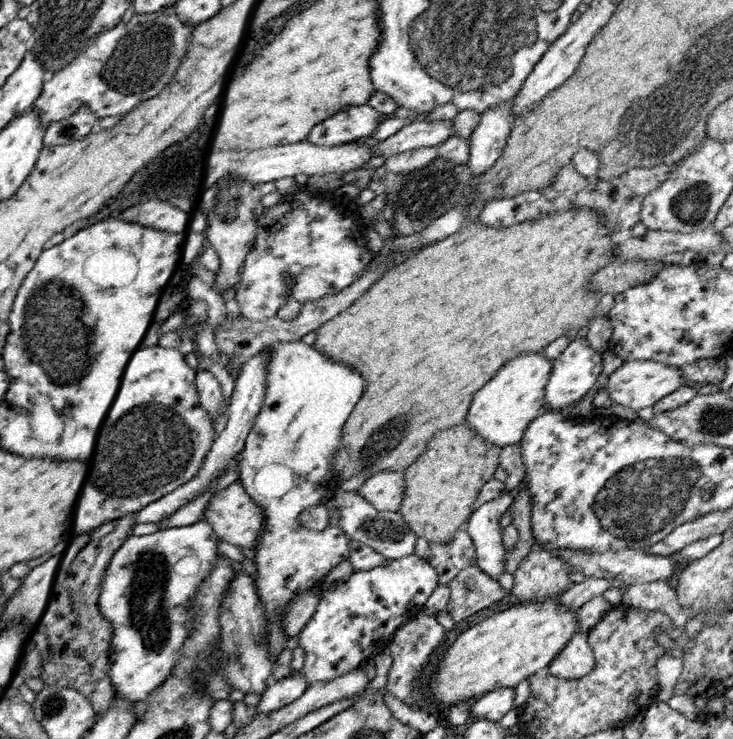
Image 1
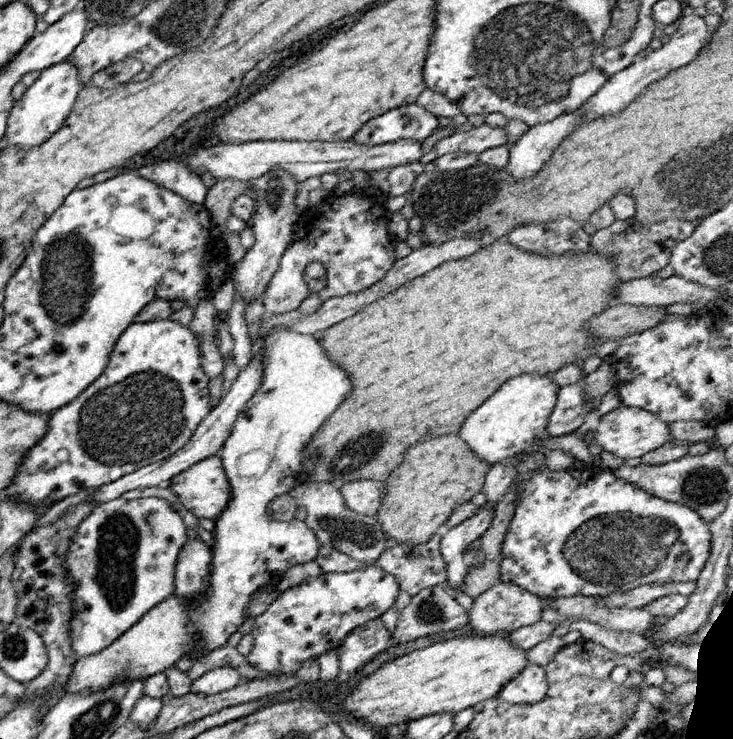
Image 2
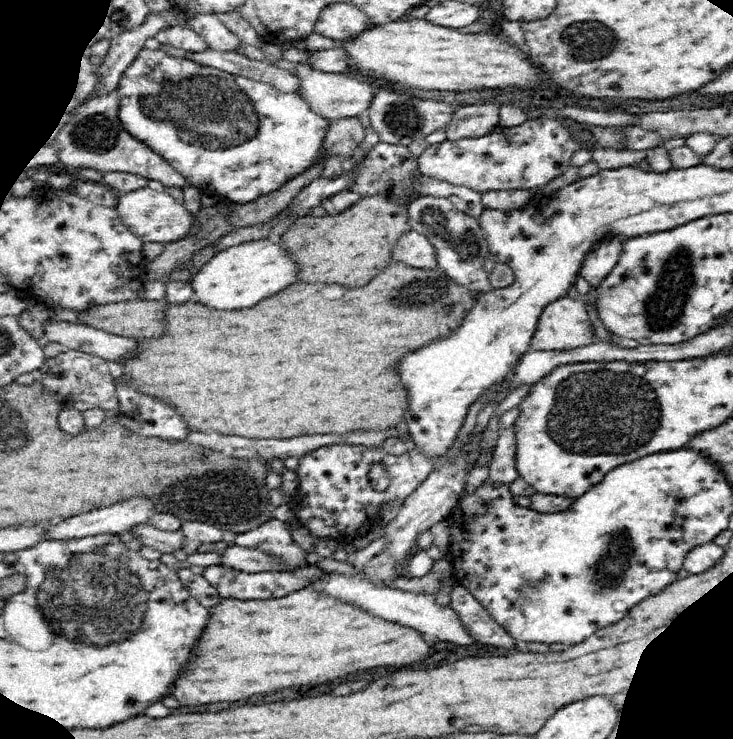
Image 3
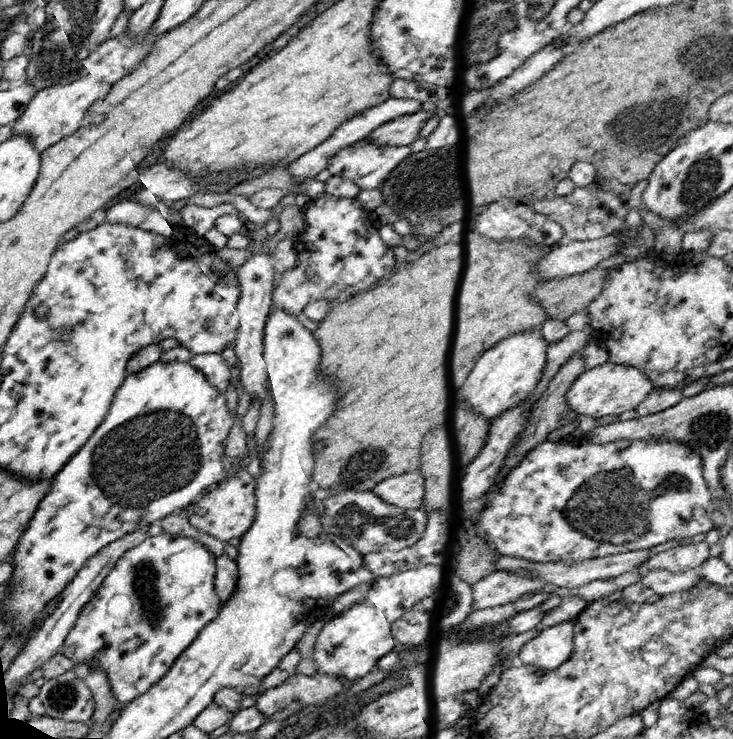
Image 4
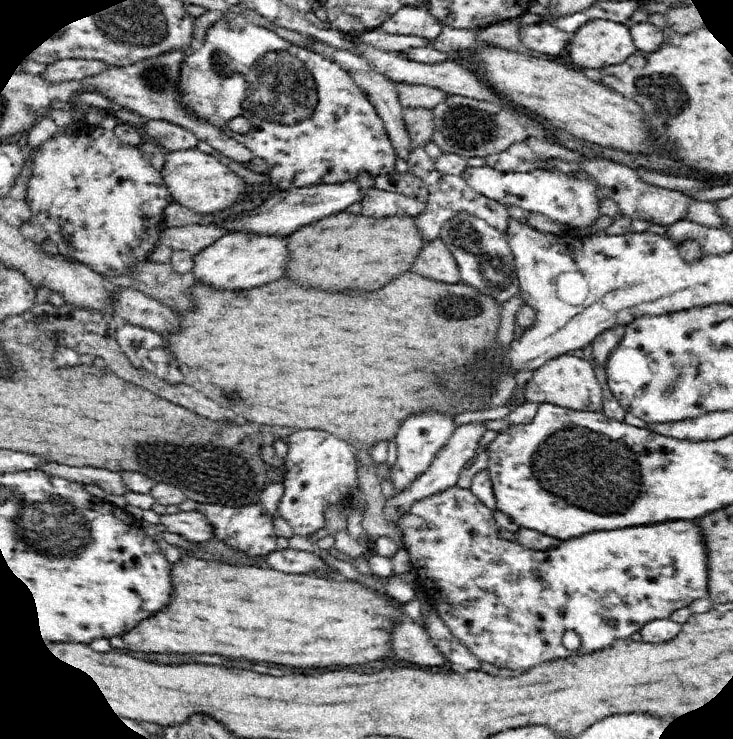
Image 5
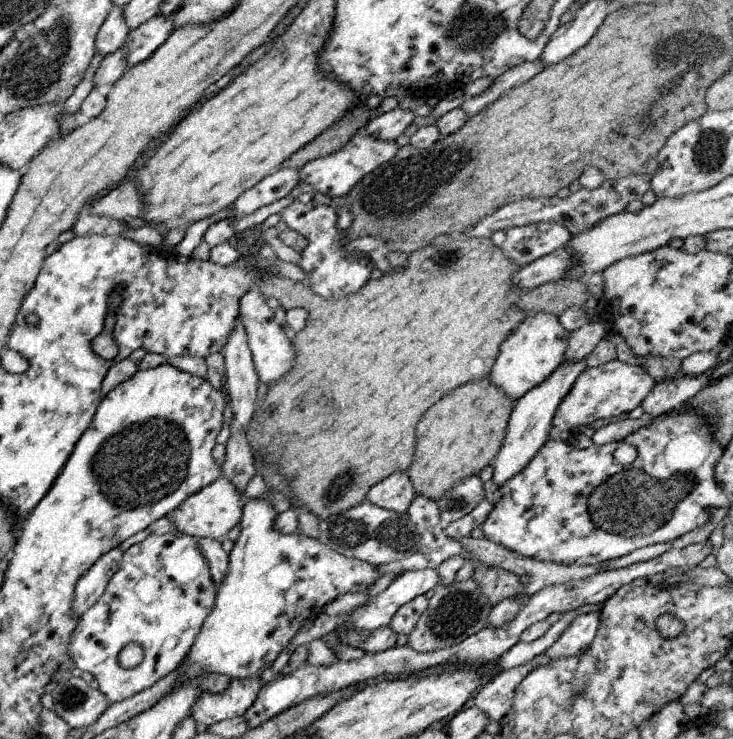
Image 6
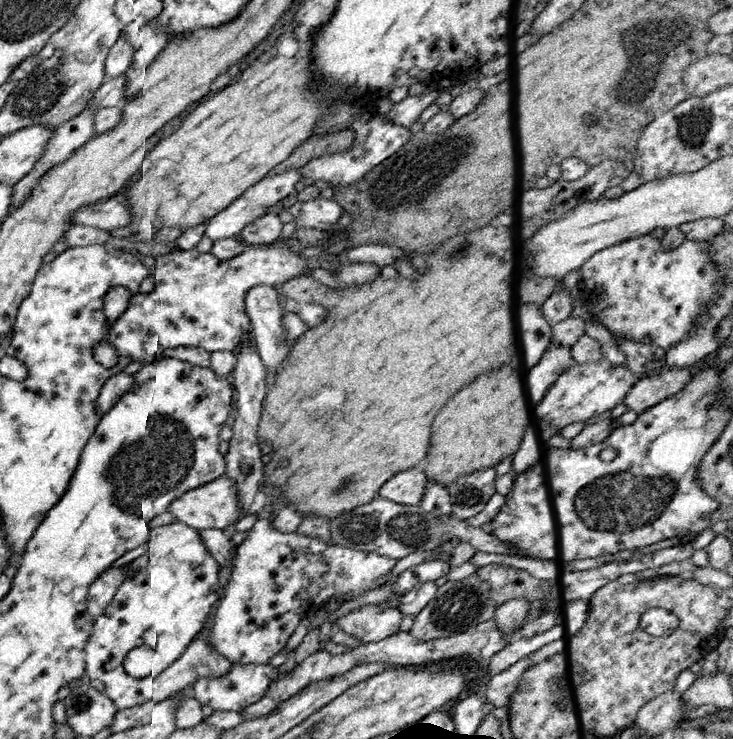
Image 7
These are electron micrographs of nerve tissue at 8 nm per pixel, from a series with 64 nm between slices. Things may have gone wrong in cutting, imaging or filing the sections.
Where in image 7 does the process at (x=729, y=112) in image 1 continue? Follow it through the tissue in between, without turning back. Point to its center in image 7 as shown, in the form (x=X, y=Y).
(x=709, y=73)

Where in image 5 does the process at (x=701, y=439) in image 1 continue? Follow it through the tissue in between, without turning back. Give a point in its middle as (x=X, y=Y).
(x=151, y=87)

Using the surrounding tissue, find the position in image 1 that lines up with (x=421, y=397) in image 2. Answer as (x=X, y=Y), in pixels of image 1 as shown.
(x=422, y=389)

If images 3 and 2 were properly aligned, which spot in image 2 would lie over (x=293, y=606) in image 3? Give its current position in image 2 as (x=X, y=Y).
(x=345, y=123)

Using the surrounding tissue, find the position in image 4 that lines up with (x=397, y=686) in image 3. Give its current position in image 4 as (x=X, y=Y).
(x=184, y=105)

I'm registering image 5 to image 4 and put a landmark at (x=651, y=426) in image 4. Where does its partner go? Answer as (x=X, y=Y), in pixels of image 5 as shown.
(x=194, y=121)

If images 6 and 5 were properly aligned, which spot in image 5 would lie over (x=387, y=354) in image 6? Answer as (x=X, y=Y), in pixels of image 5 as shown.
(x=340, y=366)

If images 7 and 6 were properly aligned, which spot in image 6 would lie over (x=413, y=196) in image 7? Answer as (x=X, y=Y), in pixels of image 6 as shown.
(x=401, y=205)

